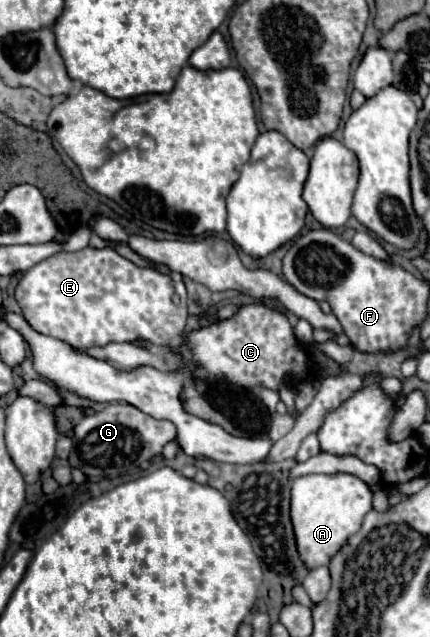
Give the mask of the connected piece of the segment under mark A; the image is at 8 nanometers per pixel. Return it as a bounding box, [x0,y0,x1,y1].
[290,475,372,569]

